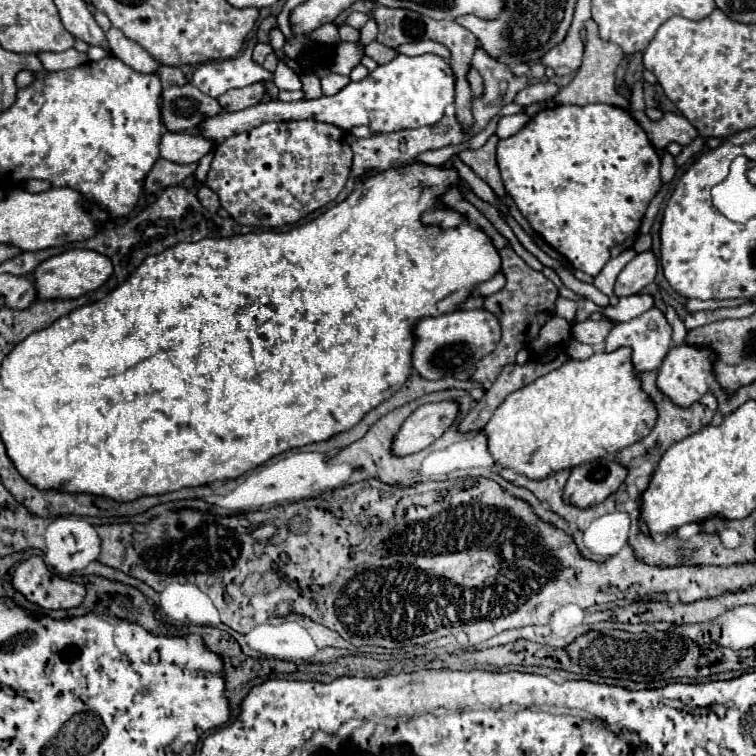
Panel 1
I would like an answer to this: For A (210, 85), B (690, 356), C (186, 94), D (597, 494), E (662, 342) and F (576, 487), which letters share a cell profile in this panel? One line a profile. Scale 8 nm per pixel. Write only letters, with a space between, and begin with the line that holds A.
A
B
C
D F
E

